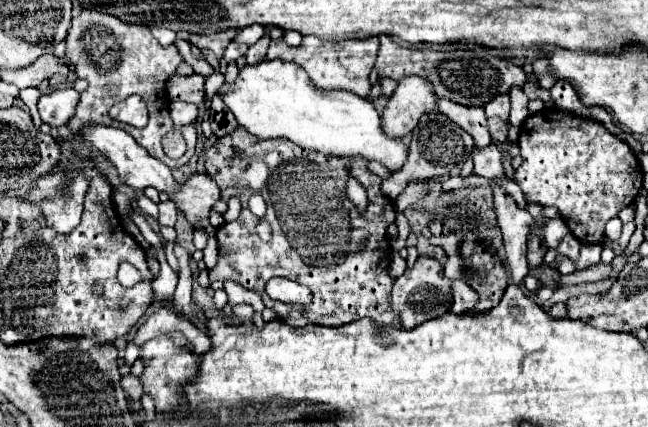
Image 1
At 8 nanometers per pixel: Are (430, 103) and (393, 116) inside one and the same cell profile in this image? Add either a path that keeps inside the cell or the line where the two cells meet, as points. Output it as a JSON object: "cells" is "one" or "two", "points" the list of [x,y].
{"cells":"one","points":[[409,96]]}

